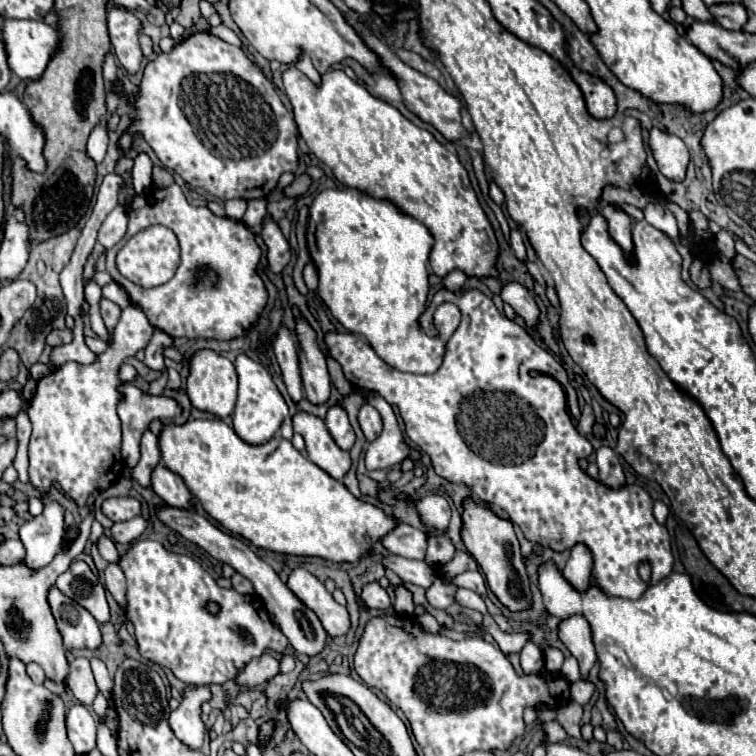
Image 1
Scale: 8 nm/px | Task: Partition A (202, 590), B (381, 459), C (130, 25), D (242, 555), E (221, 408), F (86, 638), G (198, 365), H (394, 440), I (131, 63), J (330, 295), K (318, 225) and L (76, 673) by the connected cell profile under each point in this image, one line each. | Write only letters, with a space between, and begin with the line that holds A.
A
B H
C I
D
E G
F
J K
L

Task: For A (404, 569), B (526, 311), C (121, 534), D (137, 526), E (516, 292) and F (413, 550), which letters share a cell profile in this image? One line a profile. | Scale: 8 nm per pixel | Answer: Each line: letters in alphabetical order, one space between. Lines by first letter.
A
B E
C D
F

